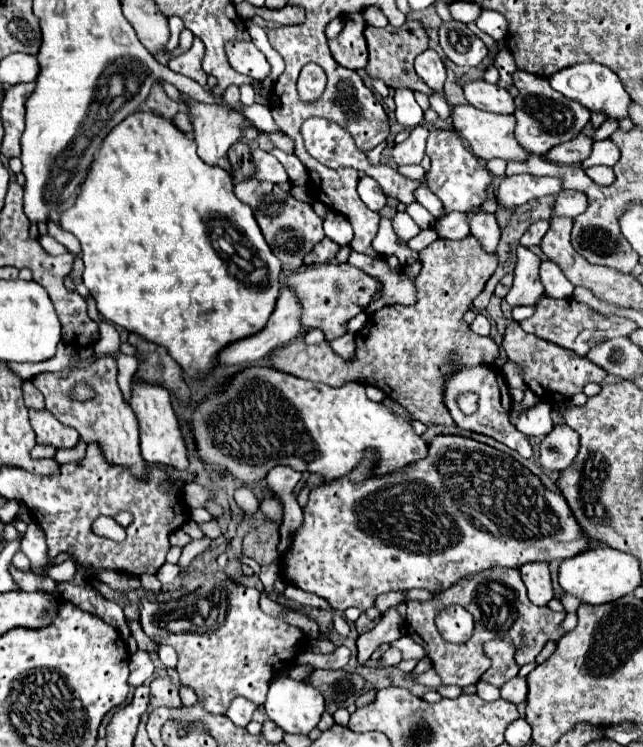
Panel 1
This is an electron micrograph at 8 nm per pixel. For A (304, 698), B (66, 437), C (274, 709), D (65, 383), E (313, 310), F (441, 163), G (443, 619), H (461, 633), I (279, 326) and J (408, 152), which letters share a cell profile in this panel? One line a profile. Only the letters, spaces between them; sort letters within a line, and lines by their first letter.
A C
B
D
E
F
G H
I
J

